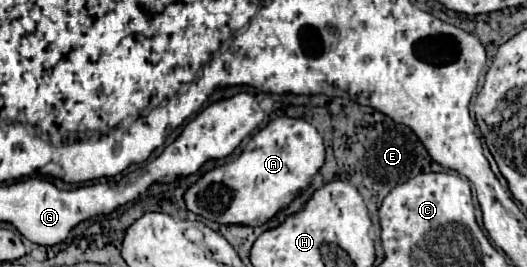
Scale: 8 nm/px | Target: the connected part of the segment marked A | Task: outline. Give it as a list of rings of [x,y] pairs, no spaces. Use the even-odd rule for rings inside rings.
[[[280,116],[264,130],[256,132],[238,158],[226,162],[224,166],[216,166],[190,186],[184,200],[188,210],[202,218],[218,224],[256,228],[272,220],[280,210],[288,208],[288,204],[310,186],[324,160],[326,148],[318,130],[302,118]]]

